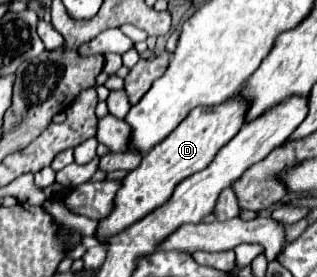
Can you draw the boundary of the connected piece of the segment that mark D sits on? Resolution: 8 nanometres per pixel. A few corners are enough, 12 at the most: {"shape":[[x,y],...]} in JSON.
{"shape":[[244,104],[196,108],[142,156],[98,222],[106,246],[206,168]]}

